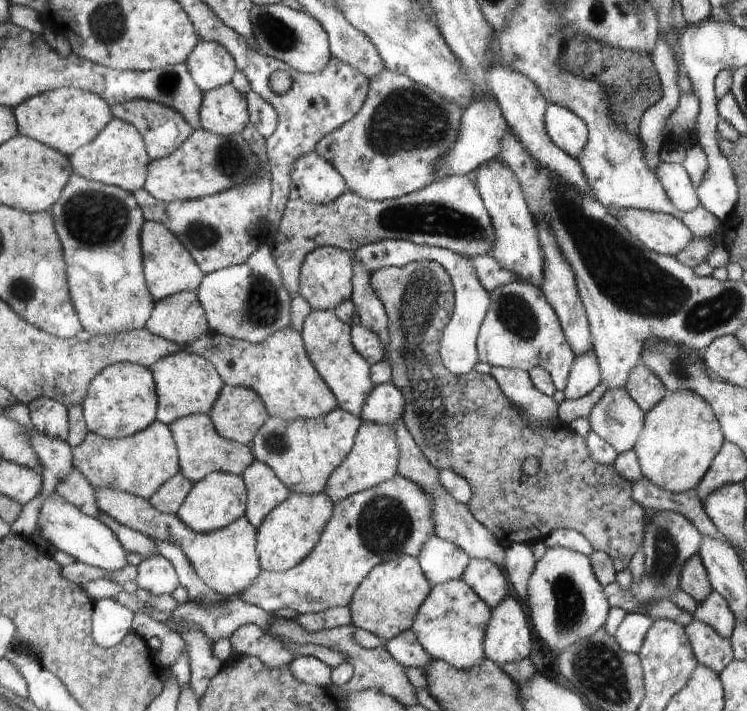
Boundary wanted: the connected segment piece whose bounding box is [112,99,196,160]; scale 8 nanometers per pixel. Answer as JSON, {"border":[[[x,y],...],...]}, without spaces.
{"border":[[[136,99],[114,105],[112,107],[112,116],[123,119],[128,124],[133,124],[140,131],[148,146],[148,154],[151,160],[170,156],[183,145],[183,142],[193,132],[196,132],[196,130],[193,130],[191,124],[185,120],[181,112],[177,112],[177,110],[173,110],[172,107],[165,104],[146,99]]]}

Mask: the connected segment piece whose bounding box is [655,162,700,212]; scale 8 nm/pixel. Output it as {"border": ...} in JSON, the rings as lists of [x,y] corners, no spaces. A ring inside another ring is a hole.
{"border":[[[660,162],[657,164],[657,178],[659,184],[669,198],[669,202],[681,212],[689,212],[700,206],[694,187],[691,185],[682,164],[668,164]]]}

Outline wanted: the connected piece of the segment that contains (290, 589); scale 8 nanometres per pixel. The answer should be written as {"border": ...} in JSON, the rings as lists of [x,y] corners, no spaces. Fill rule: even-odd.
{"border":[[[397,474],[397,476],[393,476],[391,480],[383,482],[383,484],[377,486],[376,488],[359,492],[359,494],[355,494],[355,496],[351,496],[350,498],[337,503],[334,506],[332,521],[330,521],[328,526],[325,528],[316,549],[313,550],[312,554],[309,554],[309,557],[305,558],[304,562],[301,562],[301,564],[295,566],[295,568],[291,570],[287,570],[287,572],[271,572],[263,569],[261,576],[257,578],[257,582],[253,582],[253,586],[249,586],[247,590],[243,590],[243,594],[241,594],[240,598],[243,598],[243,600],[245,600],[248,604],[265,610],[267,613],[277,614],[286,614],[290,609],[297,610],[297,612],[301,615],[309,615],[321,613],[333,607],[350,607],[356,591],[360,589],[361,584],[369,577],[369,574],[372,573],[377,566],[381,566],[381,564],[385,564],[385,562],[389,562],[389,560],[403,558],[404,556],[413,556],[413,558],[419,559],[419,556],[421,556],[421,548],[423,548],[423,546],[425,546],[425,544],[427,544],[427,542],[429,542],[429,540],[436,535],[436,532],[437,526],[435,526],[435,520],[433,520],[433,500],[431,500],[429,492],[425,492],[425,490],[423,490],[417,482],[413,482],[413,480],[408,480],[405,476]]]}

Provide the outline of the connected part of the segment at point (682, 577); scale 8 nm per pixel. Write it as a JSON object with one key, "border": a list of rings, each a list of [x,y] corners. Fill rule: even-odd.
{"border":[[[693,554],[683,566],[679,573],[679,586],[695,602],[703,602],[712,593],[705,568],[697,554]]]}

